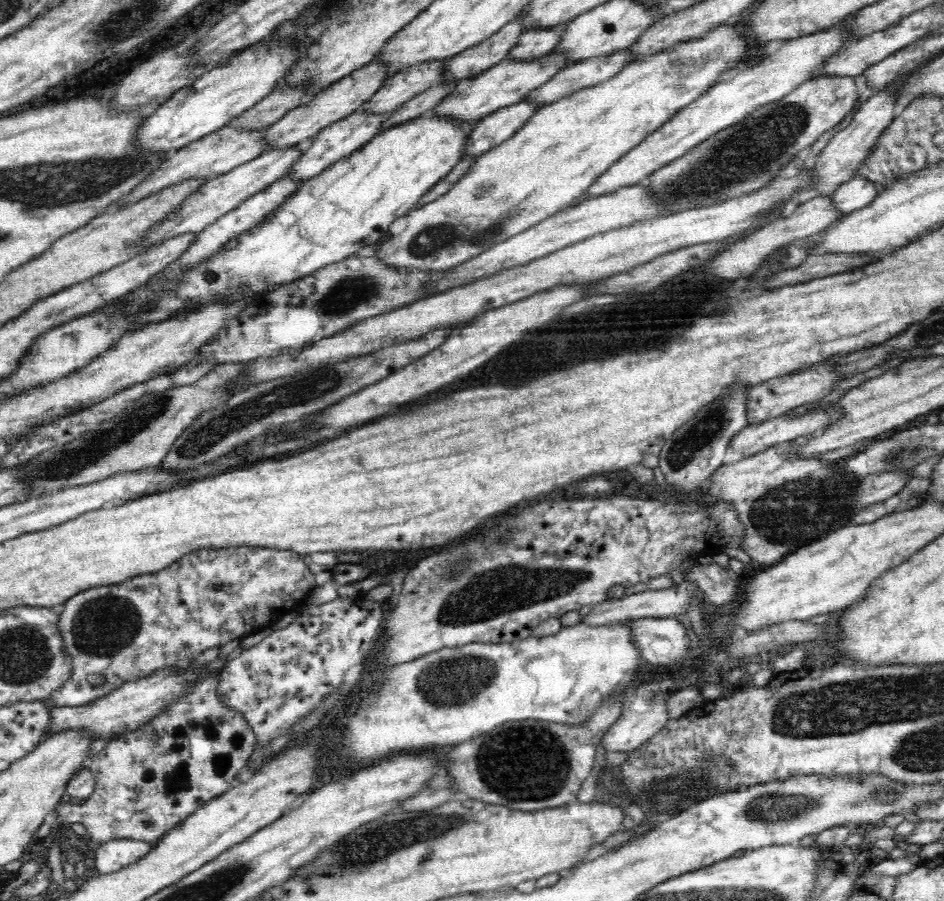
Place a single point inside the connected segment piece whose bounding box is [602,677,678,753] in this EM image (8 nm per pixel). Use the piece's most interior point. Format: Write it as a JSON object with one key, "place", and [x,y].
{"place":[644,713]}

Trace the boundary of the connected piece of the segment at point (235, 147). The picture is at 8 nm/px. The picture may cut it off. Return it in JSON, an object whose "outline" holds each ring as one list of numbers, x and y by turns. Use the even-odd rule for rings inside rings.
{"outline":[[236,117,228,124,219,128,216,132,211,132,203,136,200,140,189,142,180,150,177,150,173,156,162,162,160,168,156,168,146,180,138,184,128,196,122,196,120,200,116,200,112,207,114,211,122,208,126,203,133,203,142,200,144,197,150,196,152,193,158,192,163,188,178,184,181,180,195,179,204,177,204,182,210,178,216,178,218,175,226,174,233,168,244,164,245,162,254,160,261,156,264,150,264,131,258,129,238,129,236,125]]}

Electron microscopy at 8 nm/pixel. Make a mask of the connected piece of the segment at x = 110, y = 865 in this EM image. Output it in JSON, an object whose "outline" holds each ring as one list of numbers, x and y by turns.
{"outline":[[119,839,99,844,94,847,96,861,95,873,112,874,120,872,130,863,138,862,146,854,150,854,153,844,142,840]]}

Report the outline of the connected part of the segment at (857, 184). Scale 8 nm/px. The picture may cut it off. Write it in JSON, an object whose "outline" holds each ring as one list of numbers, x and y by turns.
{"outline":[[854,176,838,187,832,201,840,214,846,215,854,210,862,210,874,200,874,196,878,196,875,183,867,178]]}

